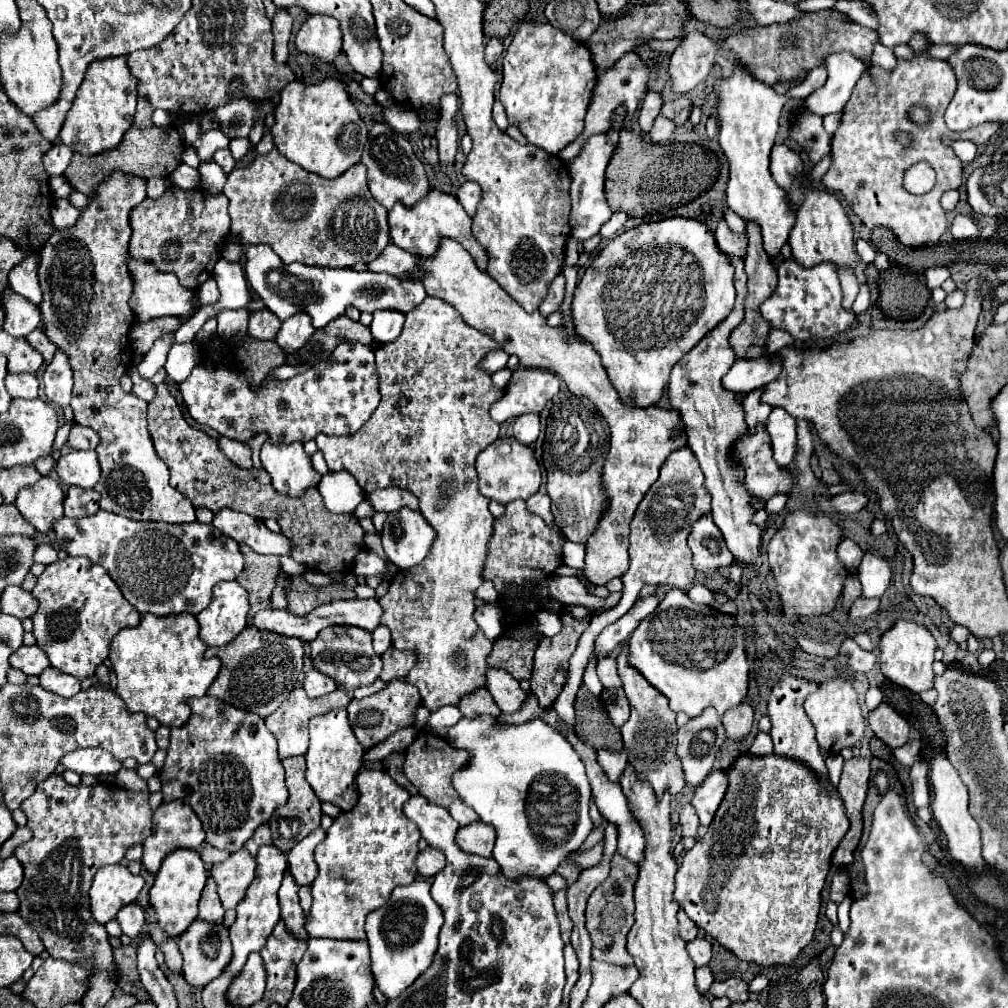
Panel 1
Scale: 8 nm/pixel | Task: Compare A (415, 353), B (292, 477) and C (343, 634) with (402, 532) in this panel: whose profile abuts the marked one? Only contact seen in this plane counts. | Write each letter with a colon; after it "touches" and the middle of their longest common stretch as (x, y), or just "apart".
A: touches (431, 546)
B: apart
C: apart

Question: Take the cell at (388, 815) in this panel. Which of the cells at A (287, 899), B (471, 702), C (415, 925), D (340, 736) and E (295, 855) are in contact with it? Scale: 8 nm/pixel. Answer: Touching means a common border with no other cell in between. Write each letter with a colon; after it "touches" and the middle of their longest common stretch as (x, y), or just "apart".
A: touches (306, 931)
B: apart
C: touches (383, 904)
D: touches (356, 790)
E: touches (314, 858)

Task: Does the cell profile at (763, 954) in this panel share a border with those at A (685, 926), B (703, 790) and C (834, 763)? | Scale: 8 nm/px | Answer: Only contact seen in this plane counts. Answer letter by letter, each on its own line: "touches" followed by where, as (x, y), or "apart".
A: touches (691, 920)
B: touches (723, 796)
C: touches (830, 779)

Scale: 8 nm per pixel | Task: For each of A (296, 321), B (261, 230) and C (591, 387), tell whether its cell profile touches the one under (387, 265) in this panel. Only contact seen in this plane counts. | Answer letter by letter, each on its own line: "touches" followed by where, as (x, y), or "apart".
A: apart
B: touches (381, 253)
C: touches (411, 273)

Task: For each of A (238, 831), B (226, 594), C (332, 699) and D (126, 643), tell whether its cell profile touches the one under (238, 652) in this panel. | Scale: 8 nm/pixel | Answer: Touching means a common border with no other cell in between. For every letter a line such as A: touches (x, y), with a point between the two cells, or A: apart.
A: touches (235, 707)
B: touches (229, 641)
C: touches (281, 702)
D: touches (219, 670)

